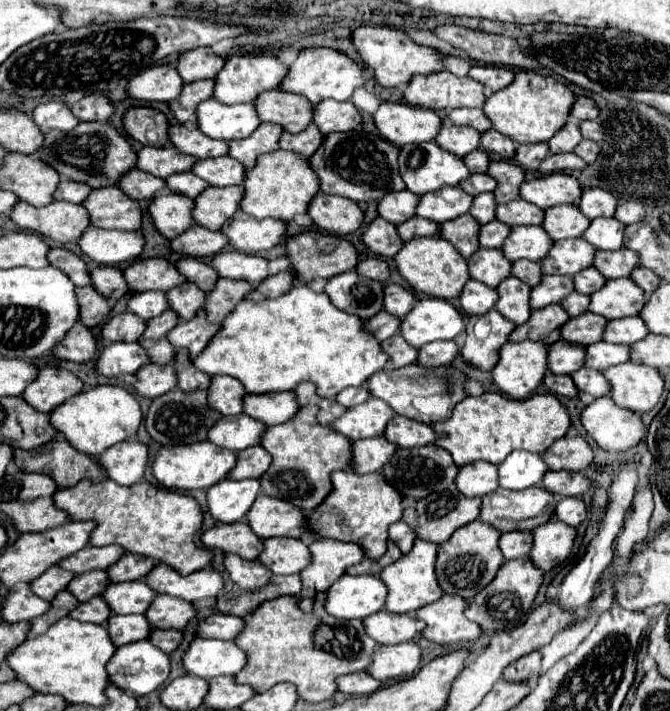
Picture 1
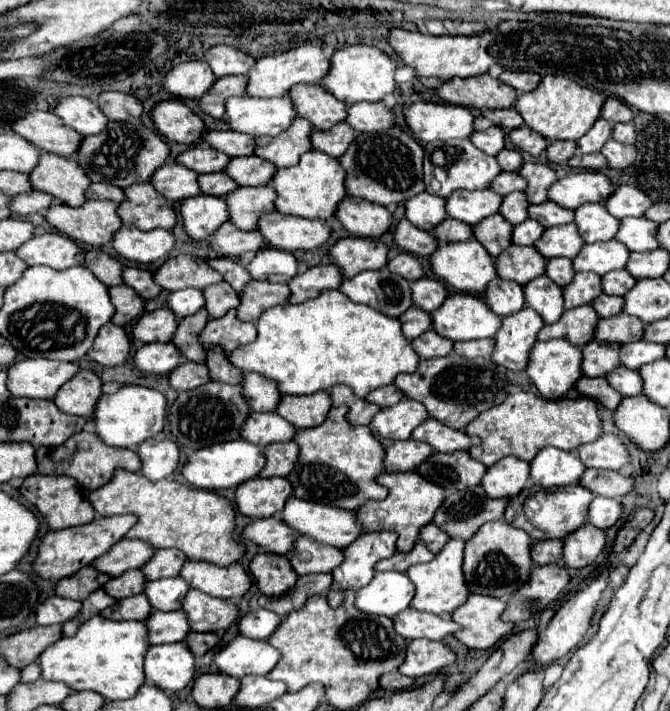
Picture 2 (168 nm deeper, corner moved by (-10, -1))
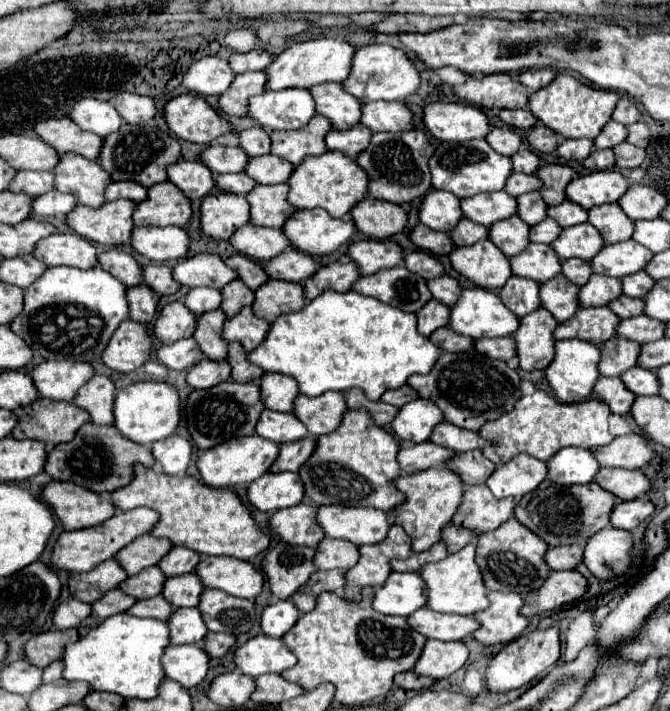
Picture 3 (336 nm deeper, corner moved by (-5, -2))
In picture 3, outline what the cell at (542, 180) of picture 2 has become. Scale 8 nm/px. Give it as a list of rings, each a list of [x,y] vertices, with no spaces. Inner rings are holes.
[[[551,163],[545,165],[537,171],[537,175],[545,181],[543,191],[543,199],[549,205],[561,205],[567,197],[565,197],[565,187],[569,185],[569,181],[573,181],[577,177],[575,169],[567,167],[567,165],[559,165],[559,163]]]

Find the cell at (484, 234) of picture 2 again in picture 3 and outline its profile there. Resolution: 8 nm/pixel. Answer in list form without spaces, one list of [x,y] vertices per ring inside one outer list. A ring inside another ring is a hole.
[[[513,215],[505,221],[497,221],[497,225],[489,227],[489,239],[507,255],[513,257],[521,253],[529,245],[529,225]]]

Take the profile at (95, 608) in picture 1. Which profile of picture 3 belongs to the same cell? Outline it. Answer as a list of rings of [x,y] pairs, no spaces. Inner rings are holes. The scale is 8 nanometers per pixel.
[[[157,595],[157,597],[151,597],[151,599],[137,601],[137,605],[133,605],[133,609],[129,609],[129,613],[137,615],[137,617],[153,617],[153,619],[167,621],[173,613],[173,607],[165,601],[165,597]]]

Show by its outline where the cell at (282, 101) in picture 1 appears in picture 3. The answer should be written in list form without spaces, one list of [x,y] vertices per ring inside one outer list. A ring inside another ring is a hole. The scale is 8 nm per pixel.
[[[341,83],[315,85],[311,89],[317,101],[317,113],[331,119],[333,129],[351,129],[361,119],[361,101],[351,93],[345,93]]]

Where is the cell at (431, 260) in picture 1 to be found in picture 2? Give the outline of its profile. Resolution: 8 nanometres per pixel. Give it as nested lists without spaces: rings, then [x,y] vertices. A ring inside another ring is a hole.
[[[470,238],[466,242],[450,242],[450,244],[440,244],[436,252],[430,254],[430,268],[434,276],[444,282],[446,286],[458,290],[458,292],[472,292],[472,294],[484,294],[486,286],[490,280],[496,278],[494,270],[494,260],[492,256],[478,244],[478,240]]]

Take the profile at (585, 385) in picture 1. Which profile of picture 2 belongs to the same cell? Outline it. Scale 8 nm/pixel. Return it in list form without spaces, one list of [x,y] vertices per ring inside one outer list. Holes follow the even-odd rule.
[[[624,366],[614,368],[614,372],[610,372],[610,376],[606,376],[606,380],[610,380],[610,386],[616,392],[622,392],[622,396],[636,396],[642,390],[642,380],[640,380],[638,372],[628,370]]]

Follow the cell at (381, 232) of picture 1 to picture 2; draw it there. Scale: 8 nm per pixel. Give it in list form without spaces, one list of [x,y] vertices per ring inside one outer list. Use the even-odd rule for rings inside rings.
[[[400,220],[396,230],[394,230],[394,242],[398,248],[402,248],[408,254],[414,256],[428,256],[434,252],[438,242],[430,232],[424,232],[410,224],[408,220]]]

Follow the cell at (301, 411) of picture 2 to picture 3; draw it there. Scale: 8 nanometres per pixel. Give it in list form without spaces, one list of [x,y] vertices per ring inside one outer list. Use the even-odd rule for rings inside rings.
[[[329,391],[321,397],[299,395],[295,399],[293,413],[301,417],[301,423],[309,429],[309,433],[319,437],[331,433],[333,429],[337,429],[337,425],[341,425],[341,413],[345,413],[345,409],[345,393]]]

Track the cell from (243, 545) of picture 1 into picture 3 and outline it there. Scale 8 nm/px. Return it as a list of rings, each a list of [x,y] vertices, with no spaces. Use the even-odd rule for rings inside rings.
[[[299,503],[295,507],[279,509],[271,515],[271,527],[281,535],[281,541],[291,545],[317,547],[325,537],[321,525],[317,525],[317,507]]]

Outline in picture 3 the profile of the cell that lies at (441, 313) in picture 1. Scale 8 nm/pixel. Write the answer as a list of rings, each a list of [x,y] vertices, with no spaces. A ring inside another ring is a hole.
[[[465,289],[459,301],[451,307],[451,329],[473,339],[513,335],[519,327],[519,317],[511,313],[497,293],[489,289]]]

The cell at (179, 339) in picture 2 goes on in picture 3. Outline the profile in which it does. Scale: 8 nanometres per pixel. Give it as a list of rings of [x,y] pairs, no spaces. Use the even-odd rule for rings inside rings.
[[[221,309],[211,311],[211,313],[203,313],[199,317],[197,329],[195,329],[195,339],[201,345],[201,351],[209,357],[209,359],[225,359],[227,353],[227,341],[221,337],[221,329],[225,325],[227,317]]]

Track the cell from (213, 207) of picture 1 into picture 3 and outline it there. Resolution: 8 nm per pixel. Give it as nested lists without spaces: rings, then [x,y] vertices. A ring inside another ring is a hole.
[[[257,185],[253,193],[247,193],[251,203],[251,223],[263,227],[283,227],[285,221],[295,213],[293,205],[285,201],[289,185]]]

